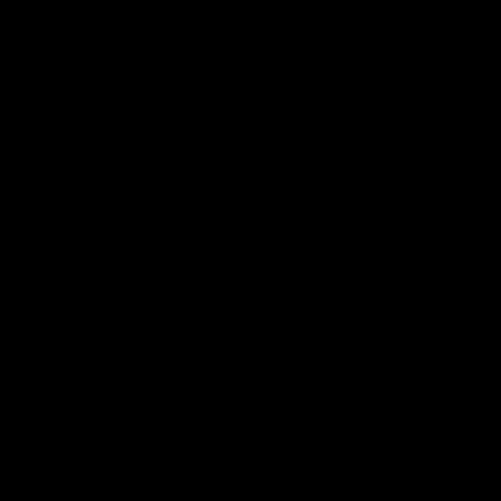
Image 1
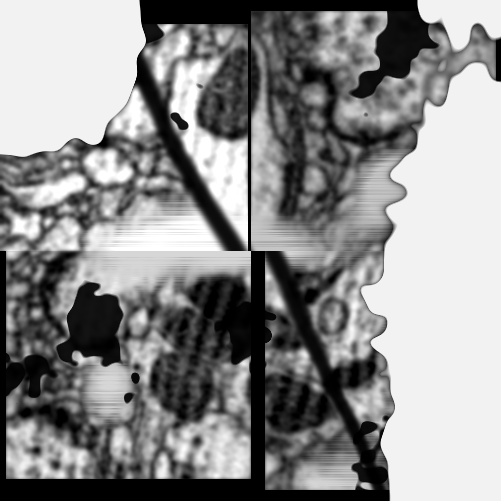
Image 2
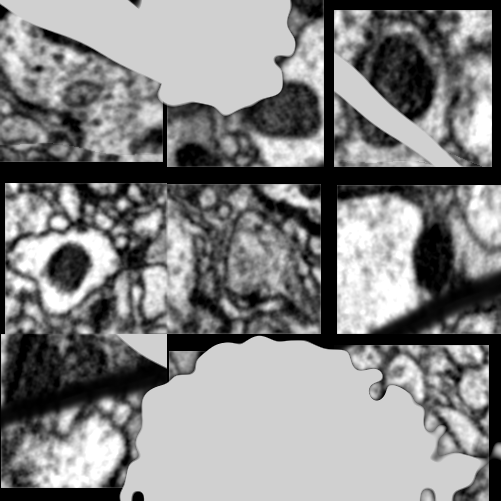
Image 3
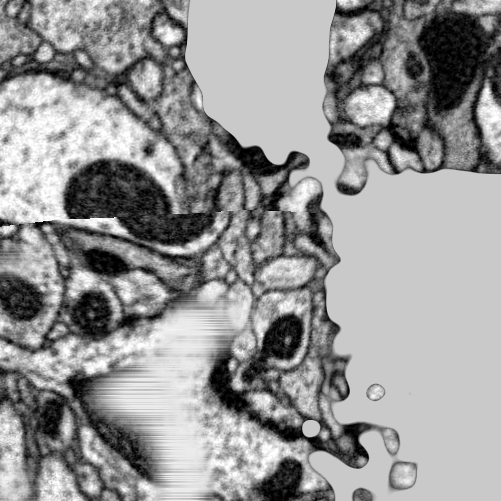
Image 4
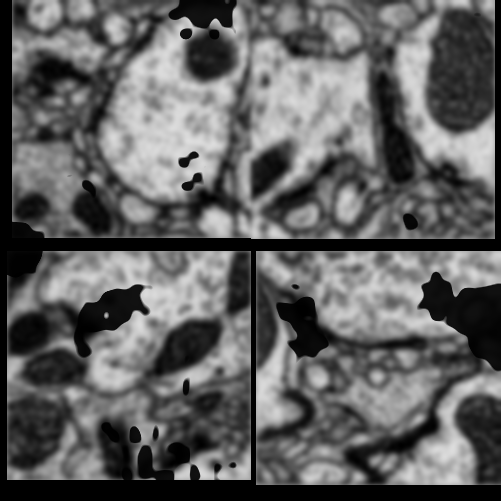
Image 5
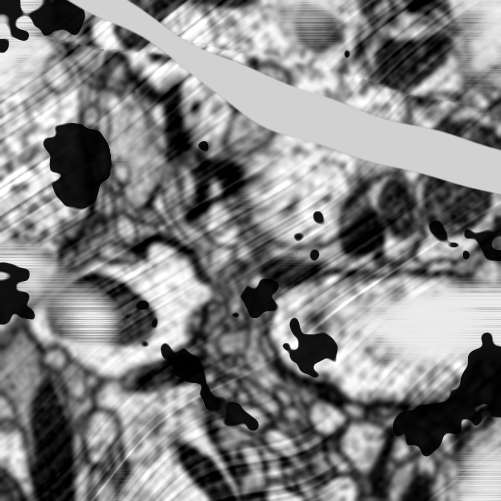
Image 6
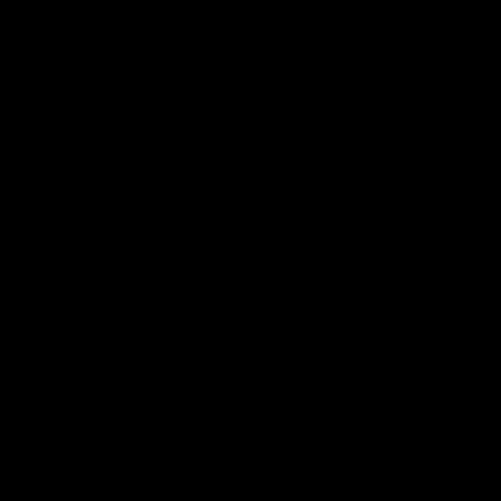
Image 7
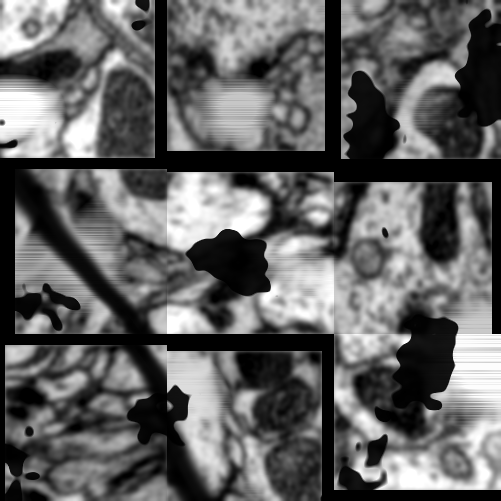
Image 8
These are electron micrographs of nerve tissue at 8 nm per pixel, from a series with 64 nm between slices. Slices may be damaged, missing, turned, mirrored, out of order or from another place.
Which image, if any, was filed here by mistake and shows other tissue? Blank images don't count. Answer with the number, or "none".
none

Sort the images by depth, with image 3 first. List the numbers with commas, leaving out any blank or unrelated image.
3, 2, 8, 6, 5, 4

